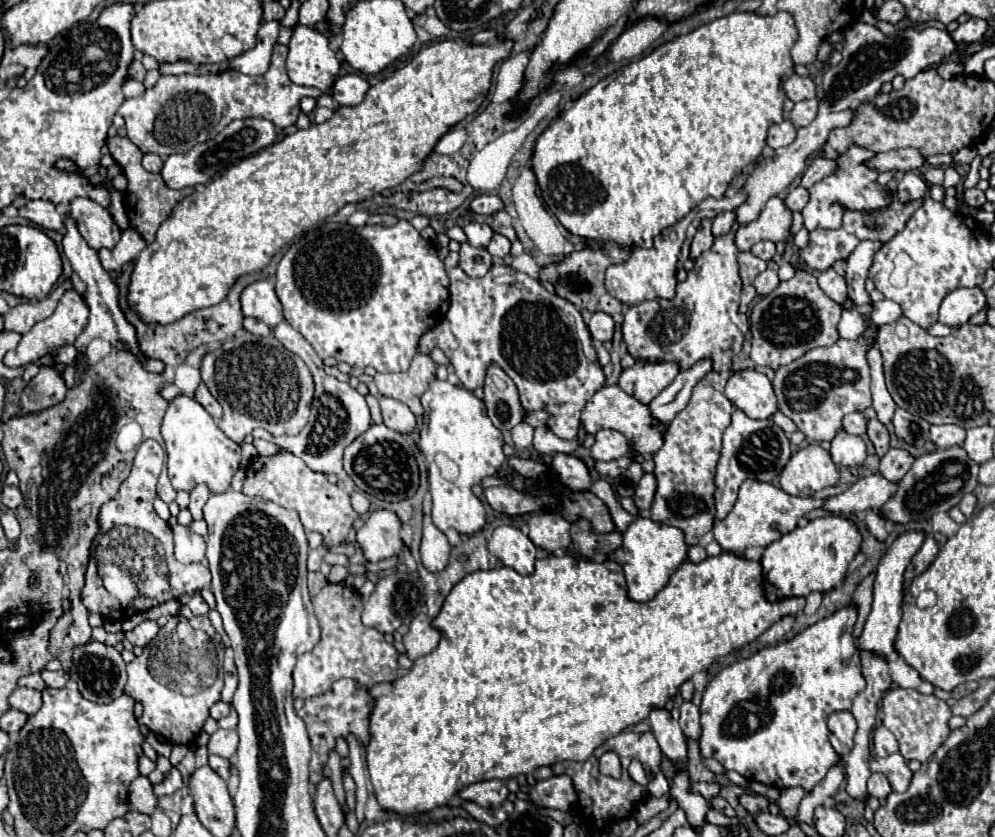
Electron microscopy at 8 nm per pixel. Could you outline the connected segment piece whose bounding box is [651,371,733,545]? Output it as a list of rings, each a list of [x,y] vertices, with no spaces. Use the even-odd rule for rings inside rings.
[[[711,371],[695,385],[691,401],[669,423],[665,443],[653,455],[653,461],[655,461],[653,473],[657,477],[657,493],[655,493],[653,505],[651,505],[651,519],[657,521],[657,523],[679,527],[685,533],[687,545],[697,545],[699,539],[713,529],[713,521],[715,521],[715,501],[713,501],[715,483],[713,483],[713,475],[715,475],[715,467],[717,467],[719,453],[721,453],[721,437],[723,437],[725,427],[731,423],[731,413],[733,413],[733,403],[723,395],[727,379],[729,379],[729,373]]]

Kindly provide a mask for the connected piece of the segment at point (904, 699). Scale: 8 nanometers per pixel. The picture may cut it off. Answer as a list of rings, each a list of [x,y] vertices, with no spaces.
[[[889,689],[883,697],[883,725],[897,737],[901,755],[911,761],[917,759],[921,763],[925,763],[935,749],[947,739],[947,735],[951,733],[951,729],[947,727],[947,721],[951,717],[951,709],[945,701],[933,697],[933,695],[921,695],[915,689]]]

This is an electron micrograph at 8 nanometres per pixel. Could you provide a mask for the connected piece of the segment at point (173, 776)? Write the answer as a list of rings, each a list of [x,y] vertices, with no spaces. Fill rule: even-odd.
[[[173,767],[173,769],[169,771],[167,779],[165,779],[163,783],[155,785],[155,795],[157,795],[157,797],[161,797],[161,795],[169,795],[169,793],[173,793],[173,791],[177,791],[177,789],[181,789],[182,787],[182,776],[180,772]]]

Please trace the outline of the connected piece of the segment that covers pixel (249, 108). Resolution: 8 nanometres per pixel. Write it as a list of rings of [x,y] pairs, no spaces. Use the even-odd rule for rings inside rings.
[[[275,45],[271,67],[265,75],[243,75],[235,69],[227,69],[217,75],[161,75],[155,87],[147,89],[137,99],[125,99],[119,107],[119,115],[125,119],[127,137],[143,151],[155,153],[161,159],[173,153],[187,153],[191,147],[213,139],[233,119],[263,117],[275,123],[277,129],[293,125],[301,113],[301,97],[319,97],[315,87],[301,87],[291,83],[285,59],[287,45]],[[233,73],[233,79],[231,79]]]

